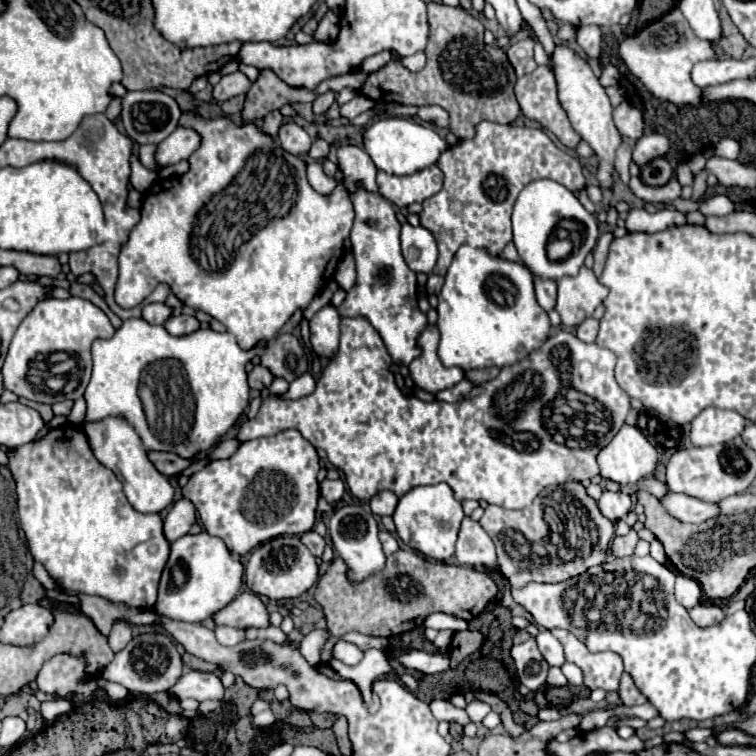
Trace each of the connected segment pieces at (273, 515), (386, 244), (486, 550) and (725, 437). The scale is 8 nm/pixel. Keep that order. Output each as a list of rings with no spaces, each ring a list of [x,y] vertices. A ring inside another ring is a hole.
[[[284,430],[276,436],[256,438],[240,444],[234,456],[226,460],[212,460],[200,472],[194,472],[182,488],[190,500],[208,534],[222,538],[232,554],[244,556],[258,544],[282,536],[304,534],[312,530],[318,506],[318,454],[316,448],[302,438],[298,430]],[[252,498],[252,508],[248,510]],[[256,510],[262,520],[258,522]]]
[[[358,190],[350,194],[350,200],[356,210],[350,242],[356,260],[358,280],[356,286],[348,290],[348,296],[338,310],[342,316],[364,316],[386,342],[392,360],[398,364],[410,364],[422,352],[418,346],[418,336],[428,322],[426,314],[420,312],[416,302],[416,274],[408,268],[400,252],[400,222],[396,220],[392,204],[380,194]],[[366,220],[374,220],[376,226],[368,226]]]
[[[470,516],[462,520],[462,528],[456,542],[456,560],[462,566],[498,568],[492,538],[480,526],[480,522],[472,520]]]
[[[710,406],[710,408],[704,408],[692,420],[690,440],[694,446],[726,444],[726,442],[732,442],[736,436],[740,436],[744,426],[746,426],[746,418],[742,418],[738,412]]]

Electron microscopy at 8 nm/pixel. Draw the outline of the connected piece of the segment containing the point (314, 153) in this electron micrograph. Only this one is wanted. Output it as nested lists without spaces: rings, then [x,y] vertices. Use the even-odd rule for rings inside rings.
[[[316,140],[316,142],[312,144],[312,148],[310,148],[308,156],[310,156],[310,158],[314,158],[314,160],[324,160],[324,158],[328,156],[328,150],[330,150],[328,142],[324,142],[324,140]]]

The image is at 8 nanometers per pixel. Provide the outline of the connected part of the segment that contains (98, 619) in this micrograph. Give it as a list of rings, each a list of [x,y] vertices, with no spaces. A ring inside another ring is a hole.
[[[76,594],[80,600],[80,610],[92,618],[92,622],[96,624],[96,628],[108,636],[114,620],[118,618],[126,618],[126,612],[142,612],[138,608],[126,606],[126,604],[118,604],[118,602],[110,602],[104,600],[100,596],[88,596],[88,594]]]

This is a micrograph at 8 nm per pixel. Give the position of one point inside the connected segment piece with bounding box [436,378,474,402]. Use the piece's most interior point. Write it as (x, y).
(457, 392)

